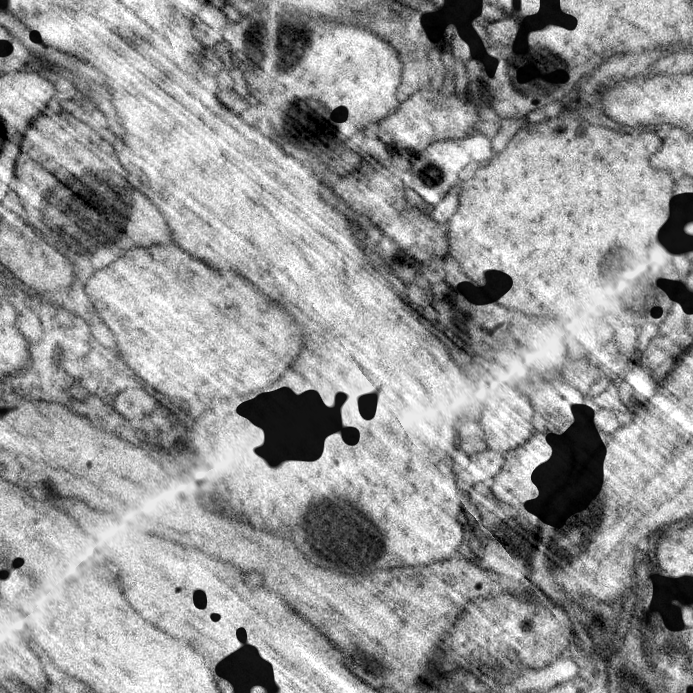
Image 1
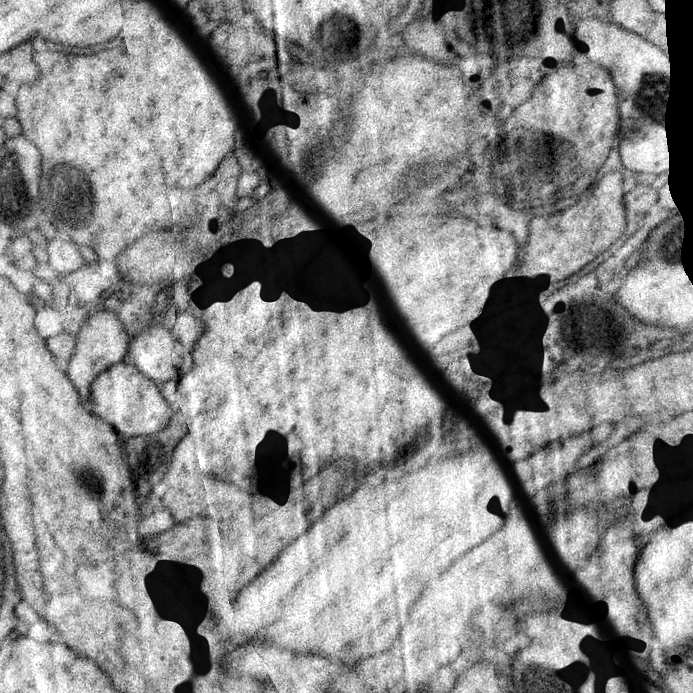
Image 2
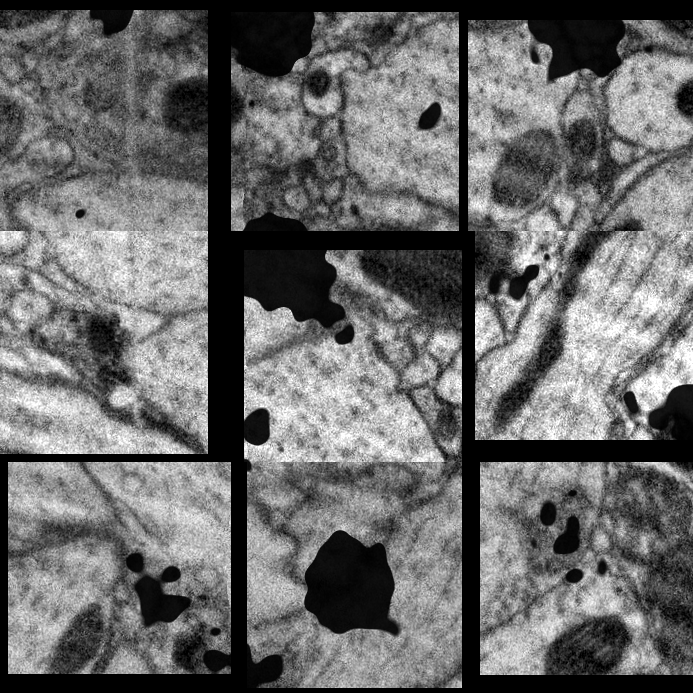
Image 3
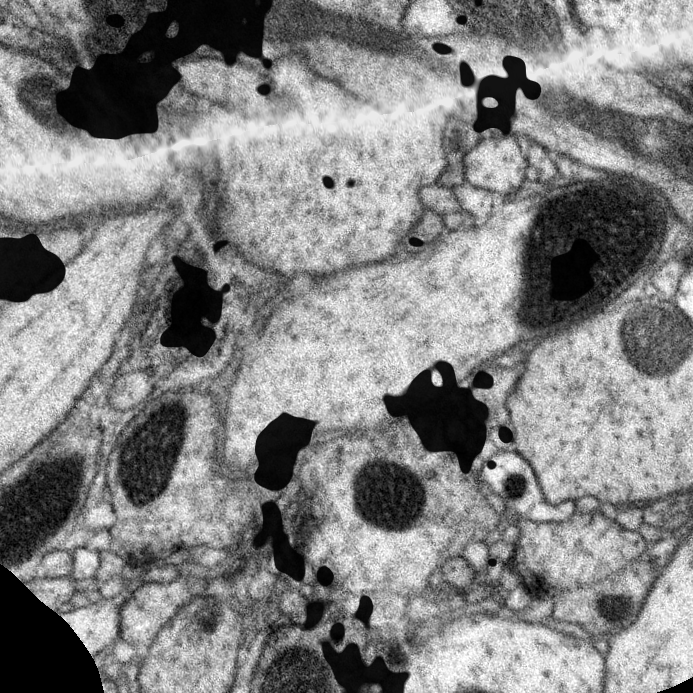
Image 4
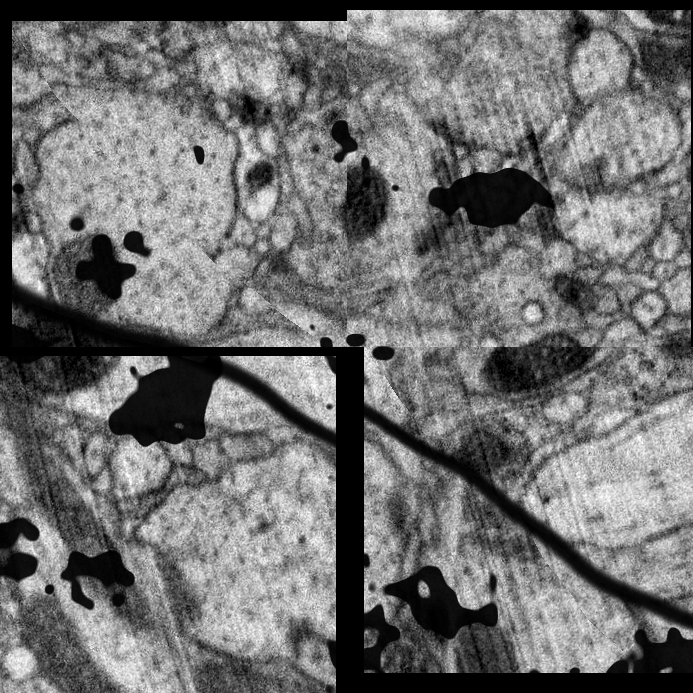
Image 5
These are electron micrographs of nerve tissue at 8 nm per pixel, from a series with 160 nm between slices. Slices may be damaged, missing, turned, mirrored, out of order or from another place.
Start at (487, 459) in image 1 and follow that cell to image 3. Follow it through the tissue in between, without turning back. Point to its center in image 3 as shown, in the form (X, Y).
(424, 369)

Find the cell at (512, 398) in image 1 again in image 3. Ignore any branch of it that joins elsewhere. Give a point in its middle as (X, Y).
(444, 341)

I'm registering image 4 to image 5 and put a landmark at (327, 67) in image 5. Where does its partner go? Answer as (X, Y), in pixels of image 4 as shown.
(505, 602)

